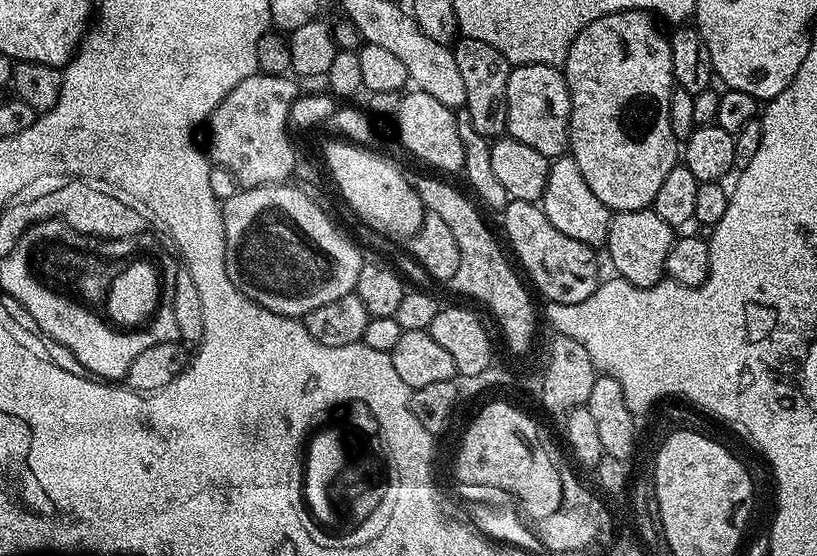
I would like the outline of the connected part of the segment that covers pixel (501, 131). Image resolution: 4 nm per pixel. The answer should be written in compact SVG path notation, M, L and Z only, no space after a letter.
M464 36L455 41L452 48L454 62L458 62L458 70L462 73L462 83L466 86L466 102L464 108L470 114L470 122L474 122L474 130L489 138L505 135L506 122L506 82L510 78L513 65L490 42L478 42L478 38Z

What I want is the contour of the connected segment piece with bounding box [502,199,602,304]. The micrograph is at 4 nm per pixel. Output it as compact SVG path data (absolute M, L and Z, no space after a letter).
M509 199L502 210L504 216L504 232L516 251L515 259L520 259L519 267L532 279L531 287L545 296L545 301L554 304L573 304L582 302L582 298L590 298L594 290L602 283L600 264L596 261L597 249L586 246L582 242L562 234L546 218L539 203L531 204L521 200Z

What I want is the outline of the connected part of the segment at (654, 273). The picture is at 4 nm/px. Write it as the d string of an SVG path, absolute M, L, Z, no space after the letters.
M649 209L612 213L606 253L612 259L617 277L639 288L649 288L665 279L666 258L672 249L674 230L658 214Z

